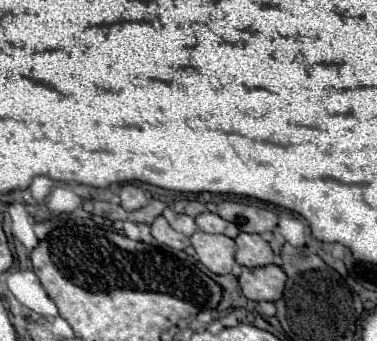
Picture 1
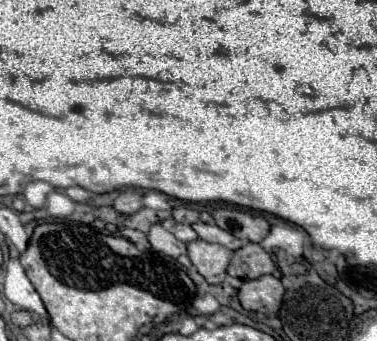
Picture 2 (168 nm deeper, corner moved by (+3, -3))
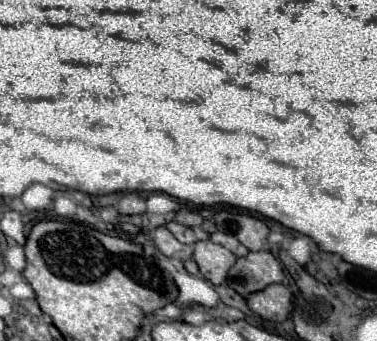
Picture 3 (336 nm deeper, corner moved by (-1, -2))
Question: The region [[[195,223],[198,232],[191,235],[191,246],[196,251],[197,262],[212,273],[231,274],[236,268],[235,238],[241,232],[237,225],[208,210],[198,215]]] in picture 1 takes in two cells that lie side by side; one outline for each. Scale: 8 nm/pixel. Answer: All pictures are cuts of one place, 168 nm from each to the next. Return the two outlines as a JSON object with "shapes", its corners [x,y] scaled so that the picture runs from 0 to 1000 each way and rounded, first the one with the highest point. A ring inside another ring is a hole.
{"shapes":[[[[552,616],[525,630],[525,636],[517,639],[517,654],[525,663],[525,674],[538,683],[584,686],[610,695],[618,704],[623,704],[639,680],[629,660],[599,648],[599,642],[589,642],[576,625],[557,625]]],[[[525,674],[507,689],[507,721],[520,736],[523,768],[562,801],[605,806],[626,786],[626,710],[610,695]]]]}

